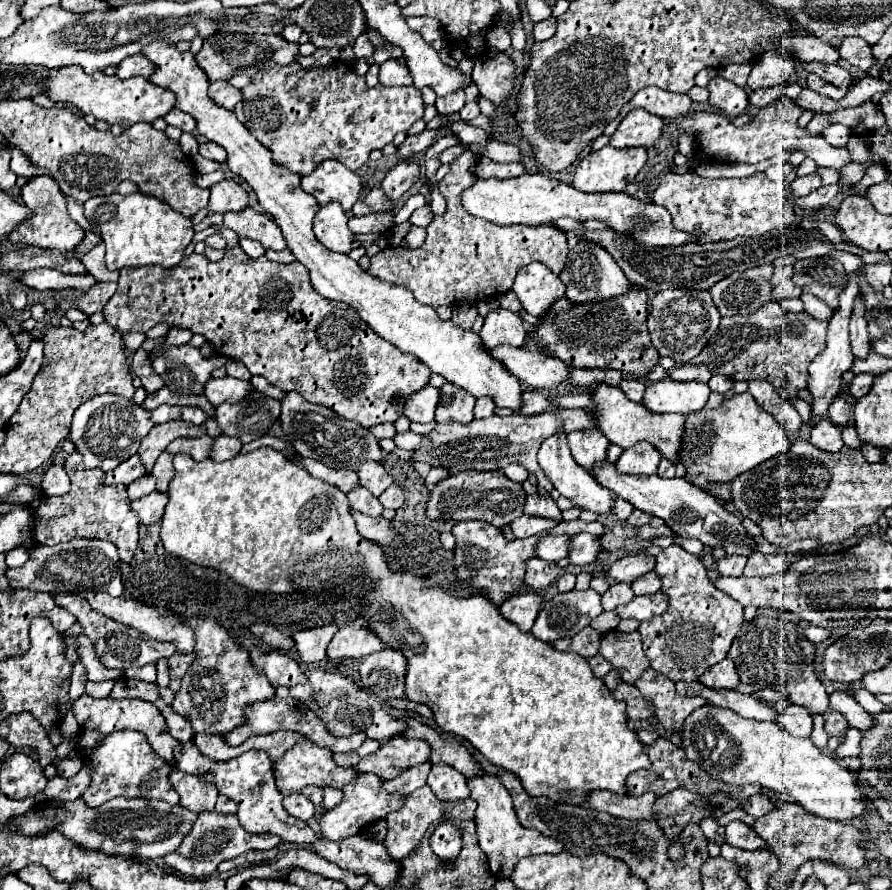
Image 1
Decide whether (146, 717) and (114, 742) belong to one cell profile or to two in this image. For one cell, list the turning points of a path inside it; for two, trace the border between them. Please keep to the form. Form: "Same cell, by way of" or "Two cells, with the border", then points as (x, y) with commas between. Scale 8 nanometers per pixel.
Two cells, with the border (105, 735), (113, 731), (124, 730), (143, 733), (153, 751), (174, 770)

